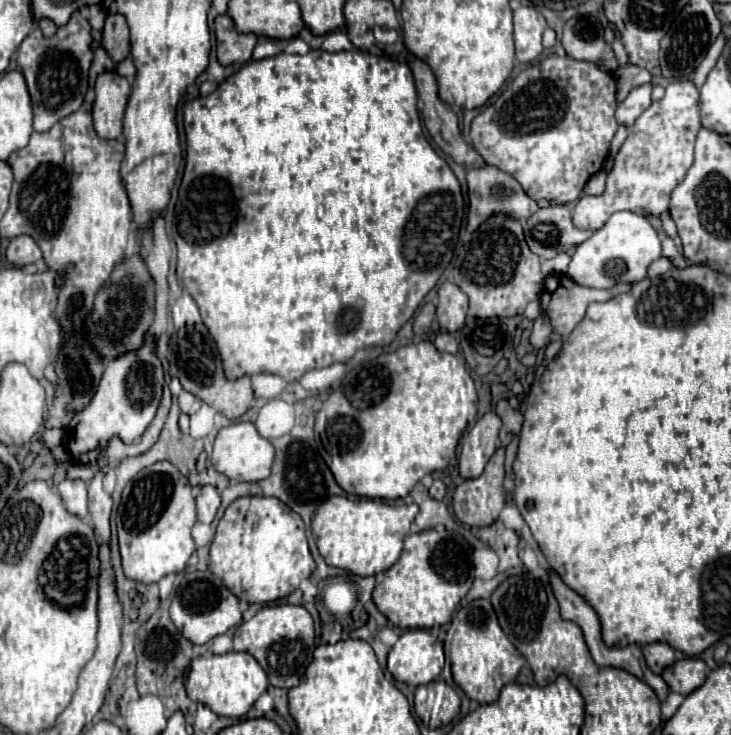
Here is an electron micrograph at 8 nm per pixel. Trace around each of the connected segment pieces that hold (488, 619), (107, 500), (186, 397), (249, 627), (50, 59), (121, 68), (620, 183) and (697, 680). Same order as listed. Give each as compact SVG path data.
M476 599L464 605L458 611L458 629L452 639L450 663L454 683L474 701L478 703L494 703L500 695L500 689L516 679L524 665L524 657L510 643L504 631L498 625L496 613L488 599Z
M98 471L88 483L88 497L90 497L90 517L94 519L96 533L108 541L110 539L110 511L112 511L112 497L104 489L104 473Z
M182 391L182 393L178 395L178 405L180 405L180 411L182 411L182 413L186 413L186 415L192 415L192 413L196 413L196 411L200 409L202 401L200 401L198 397L194 397L192 393L188 393L188 391Z
M302 605L264 607L234 631L234 651L250 653L262 665L262 669L266 669L268 681L274 687L290 689L298 685L306 665L312 661L314 647L314 621Z
M80 11L72 13L70 21L52 37L44 37L40 29L34 29L18 47L16 63L24 73L28 93L32 97L32 113L34 113L34 131L48 131L66 115L74 113L88 91L88 69L94 57L92 51L92 27Z
M126 57L124 61L120 61L120 63L116 65L116 73L120 73L122 77L126 77L128 81L132 81L132 79L134 79L134 75L136 75L136 67L134 67L132 59L130 59L130 57Z
M674 81L666 87L666 95L654 101L634 125L622 143L606 191L600 197L582 195L574 207L572 223L576 229L600 229L614 211L634 211L660 215L668 211L670 193L686 175L694 161L694 139L700 129L698 121L698 87L692 81Z
M678 659L662 671L662 679L672 691L686 697L694 689L698 689L698 685L702 685L702 681L706 679L706 671L708 667L702 659Z

